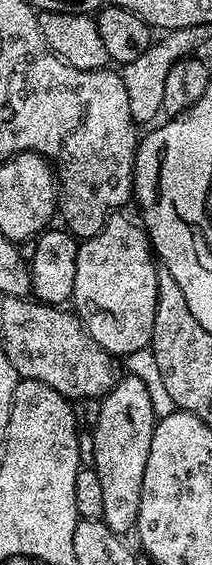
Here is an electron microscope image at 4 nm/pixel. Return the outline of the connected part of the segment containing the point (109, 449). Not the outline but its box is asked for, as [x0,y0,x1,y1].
[90,375,157,535]

